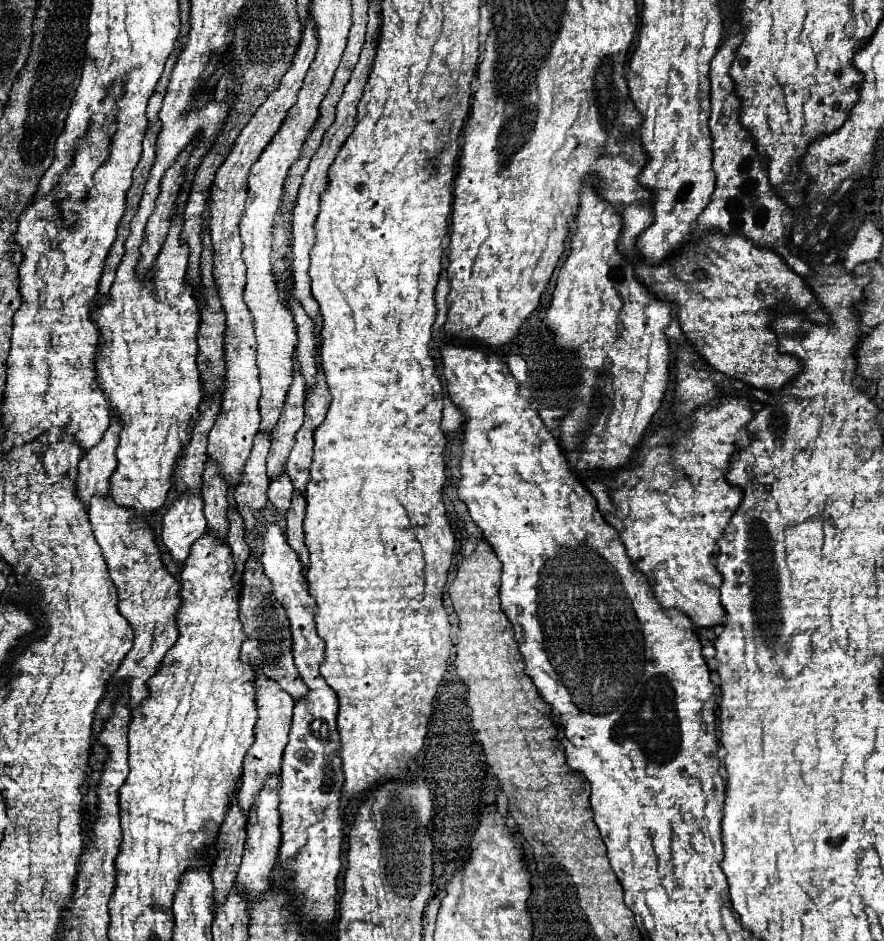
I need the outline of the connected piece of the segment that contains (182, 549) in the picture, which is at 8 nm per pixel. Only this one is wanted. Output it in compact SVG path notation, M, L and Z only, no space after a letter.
M184 492L184 494L176 496L176 500L172 502L172 506L164 514L164 520L162 520L162 542L170 550L174 562L178 562L178 564L184 564L184 560L188 558L192 542L200 534L206 532L206 518L204 518L202 508L204 508L204 500L202 500L200 494L196 494L196 492Z

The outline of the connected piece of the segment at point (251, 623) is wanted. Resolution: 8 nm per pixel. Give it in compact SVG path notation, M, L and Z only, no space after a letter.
M250 558L244 574L242 574L244 590L242 590L242 604L240 604L240 620L242 620L242 630L246 632L246 642L242 644L242 662L252 664L260 672L264 672L268 678L276 680L280 688L284 688L294 700L302 698L308 690L306 684L302 682L296 666L294 666L294 656L292 656L292 638L290 638L290 624L286 618L286 610L282 608L280 602L274 600L272 596L272 584L262 572L262 562Z

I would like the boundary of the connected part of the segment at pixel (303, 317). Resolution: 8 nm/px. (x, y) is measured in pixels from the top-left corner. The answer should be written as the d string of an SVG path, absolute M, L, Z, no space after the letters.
M298 300L290 302L292 314L294 314L294 322L298 328L298 346L296 352L300 356L300 366L304 372L304 380L306 386L312 388L312 384L316 382L316 360L314 360L314 348L316 348L316 340L314 340L314 324L308 318L308 314L300 308Z

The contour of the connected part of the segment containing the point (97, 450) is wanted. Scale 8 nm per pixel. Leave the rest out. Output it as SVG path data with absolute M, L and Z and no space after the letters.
M112 412L110 428L104 432L102 440L84 452L78 464L78 496L88 506L94 494L108 494L110 476L118 466L116 444L120 434L120 416Z

